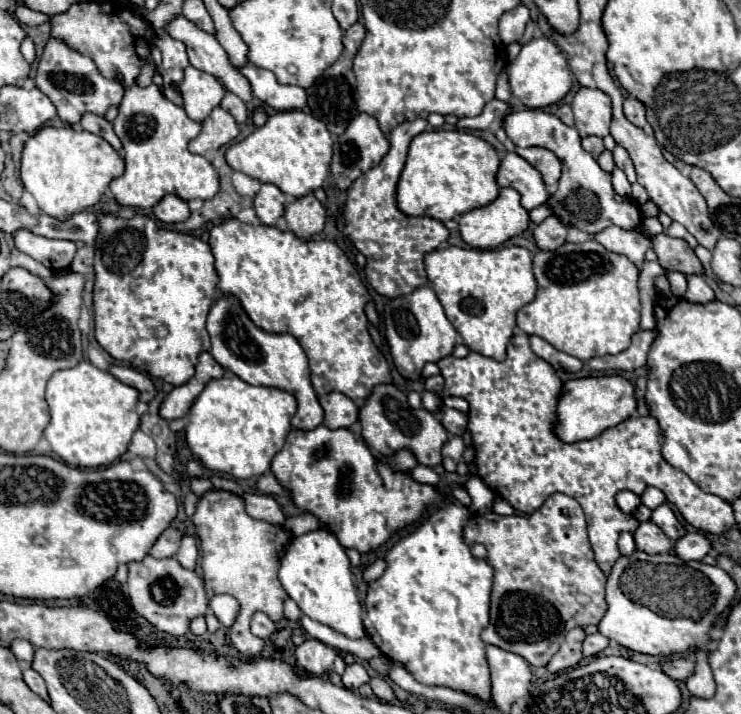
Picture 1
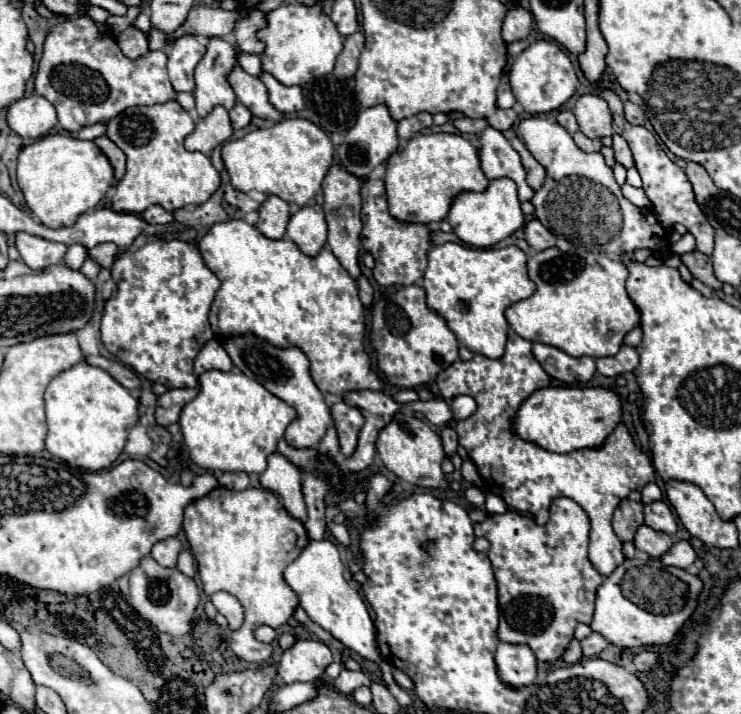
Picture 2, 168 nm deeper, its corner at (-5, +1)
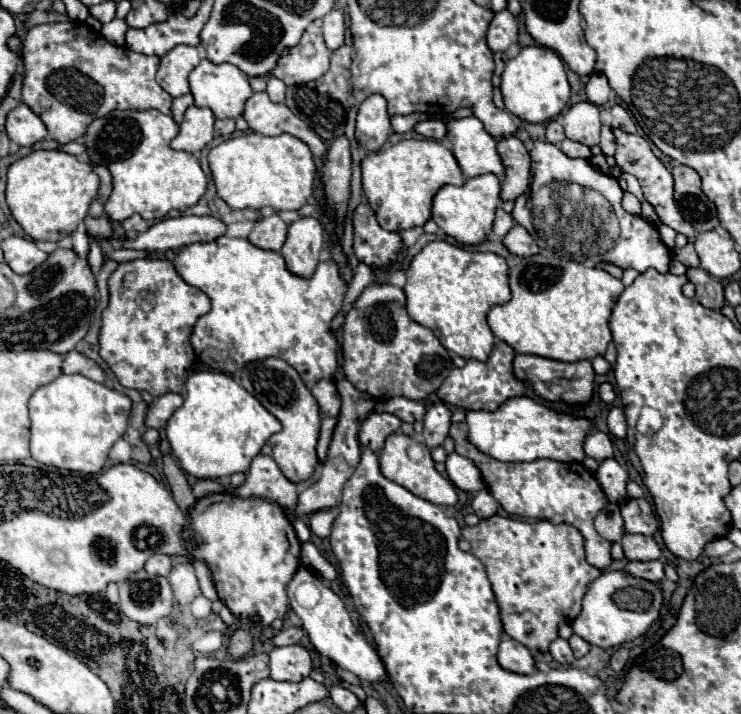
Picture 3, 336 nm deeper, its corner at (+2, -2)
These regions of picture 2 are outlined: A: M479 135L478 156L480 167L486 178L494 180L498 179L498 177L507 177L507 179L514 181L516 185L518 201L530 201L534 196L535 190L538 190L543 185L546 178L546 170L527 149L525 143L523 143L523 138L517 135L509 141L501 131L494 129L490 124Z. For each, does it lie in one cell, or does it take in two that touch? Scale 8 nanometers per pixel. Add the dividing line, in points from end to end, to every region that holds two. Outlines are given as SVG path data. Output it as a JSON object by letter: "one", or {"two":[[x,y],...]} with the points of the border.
{"A":{"two":[[509,141],[511,147],[520,157],[527,184],[535,189]]}}

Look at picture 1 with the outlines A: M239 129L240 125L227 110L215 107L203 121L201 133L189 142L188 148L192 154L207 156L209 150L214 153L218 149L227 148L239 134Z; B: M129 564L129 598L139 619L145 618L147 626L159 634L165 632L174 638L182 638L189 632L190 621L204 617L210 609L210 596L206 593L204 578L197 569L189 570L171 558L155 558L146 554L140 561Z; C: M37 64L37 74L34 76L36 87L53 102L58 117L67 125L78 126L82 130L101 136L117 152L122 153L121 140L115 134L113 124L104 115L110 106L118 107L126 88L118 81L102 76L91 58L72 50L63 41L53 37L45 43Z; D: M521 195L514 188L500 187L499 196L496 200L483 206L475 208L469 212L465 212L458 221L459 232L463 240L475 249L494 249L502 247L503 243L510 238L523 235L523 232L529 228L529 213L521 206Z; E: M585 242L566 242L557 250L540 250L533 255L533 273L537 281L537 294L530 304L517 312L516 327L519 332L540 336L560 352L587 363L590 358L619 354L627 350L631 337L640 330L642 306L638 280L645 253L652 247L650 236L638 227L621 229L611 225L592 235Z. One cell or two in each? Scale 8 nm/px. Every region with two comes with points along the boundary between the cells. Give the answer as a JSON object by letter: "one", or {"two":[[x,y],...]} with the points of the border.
{"A":"one","B":"one","C":{"two":[[103,115],[88,111],[80,118],[77,125]]},"D":"one","E":{"two":[[593,239],[615,253],[622,253],[639,269]]}}

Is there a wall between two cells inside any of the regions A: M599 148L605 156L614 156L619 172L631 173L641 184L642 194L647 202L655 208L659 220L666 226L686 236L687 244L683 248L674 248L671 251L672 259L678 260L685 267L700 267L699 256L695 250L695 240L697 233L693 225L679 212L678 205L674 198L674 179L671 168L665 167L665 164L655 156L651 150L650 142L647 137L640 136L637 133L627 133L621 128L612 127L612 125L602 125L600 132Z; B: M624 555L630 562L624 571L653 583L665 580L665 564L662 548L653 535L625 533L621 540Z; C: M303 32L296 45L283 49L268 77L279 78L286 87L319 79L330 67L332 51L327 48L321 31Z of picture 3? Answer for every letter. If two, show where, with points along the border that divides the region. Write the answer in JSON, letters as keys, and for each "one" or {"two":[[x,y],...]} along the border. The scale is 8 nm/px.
{"A":{"two":[[612,127],[611,130],[616,143],[614,156]]},"B":{"two":[[661,559],[645,560],[630,561]]},"C":"one"}

